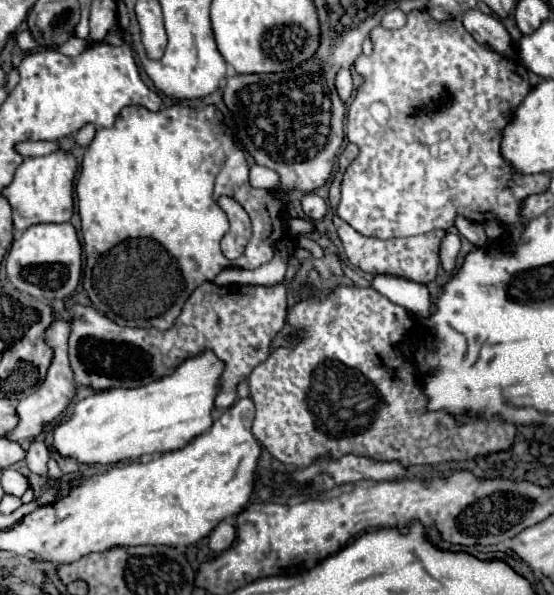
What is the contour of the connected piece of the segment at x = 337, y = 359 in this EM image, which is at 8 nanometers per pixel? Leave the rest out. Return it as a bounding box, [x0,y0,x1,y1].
[249,284,515,466]

